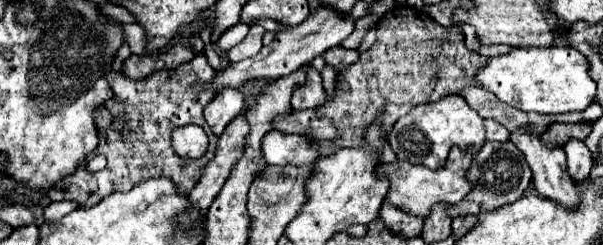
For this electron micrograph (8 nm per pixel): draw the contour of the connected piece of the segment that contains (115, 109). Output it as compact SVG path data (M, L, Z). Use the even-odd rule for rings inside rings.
M192 59L174 71L154 73L146 81L130 81L118 71L108 71L106 81L110 89L114 91L114 99L106 103L106 109L112 113L112 125L106 131L98 131L100 143L90 155L90 157L98 153L104 155L108 159L108 165L102 171L90 173L86 169L86 163L82 163L76 169L76 173L72 173L64 181L60 181L54 189L50 189L48 197L52 201L66 199L66 201L76 203L78 209L88 209L96 205L98 199L104 199L106 195L114 191L128 191L136 183L144 179L152 179L152 177L166 177L174 181L174 185L178 185L180 193L188 195L192 187L196 185L196 181L200 179L206 163L214 157L216 141L218 141L218 137L210 131L202 115L202 109L214 99L216 93L208 89L204 89L202 93L194 93L190 85L212 83L214 77L216 77L216 71L208 65L206 59ZM188 123L200 125L210 139L208 153L200 159L178 157L172 149L172 141L170 141L172 131Z

